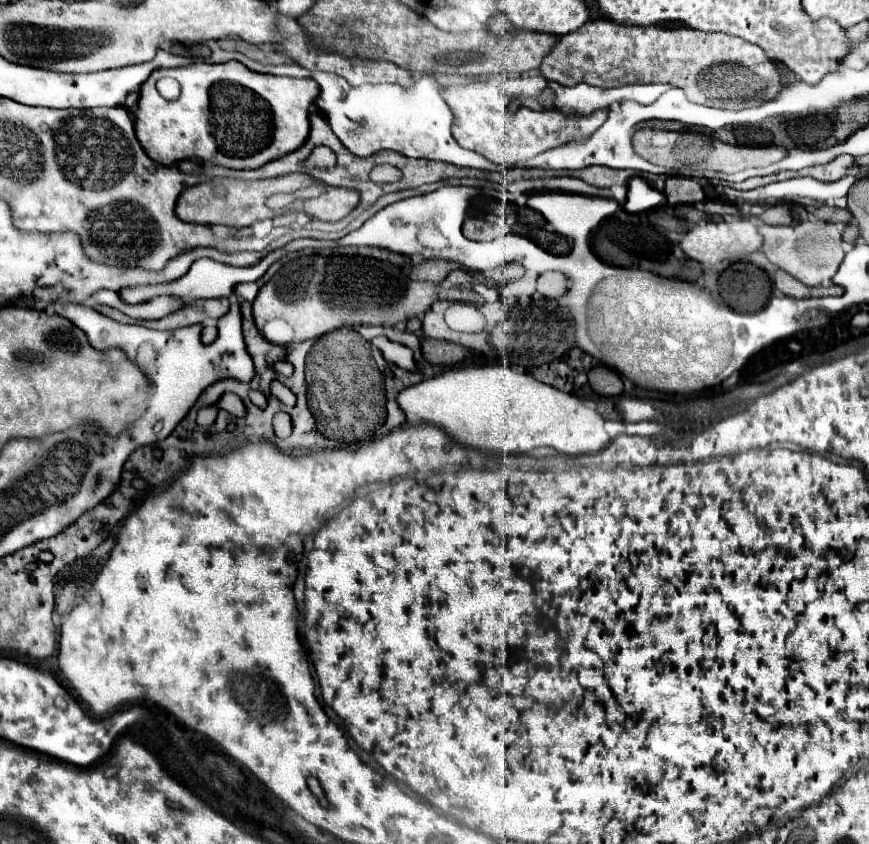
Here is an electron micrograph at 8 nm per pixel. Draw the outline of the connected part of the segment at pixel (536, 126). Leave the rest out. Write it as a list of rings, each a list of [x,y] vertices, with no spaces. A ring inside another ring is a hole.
[[[471,82],[467,86],[447,86],[443,98],[455,114],[453,138],[467,150],[473,150],[487,160],[501,164],[505,168],[515,168],[517,164],[557,146],[573,140],[587,140],[607,118],[605,110],[597,110],[591,116],[565,116],[557,110],[531,110],[521,106],[515,114],[507,112],[507,96],[497,82]]]

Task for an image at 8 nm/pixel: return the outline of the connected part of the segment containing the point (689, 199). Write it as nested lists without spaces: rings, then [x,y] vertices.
[[[679,176],[667,178],[663,194],[667,196],[667,204],[669,206],[695,204],[695,202],[703,202],[705,200],[705,192],[703,192],[701,184],[695,182],[693,178],[679,178]]]

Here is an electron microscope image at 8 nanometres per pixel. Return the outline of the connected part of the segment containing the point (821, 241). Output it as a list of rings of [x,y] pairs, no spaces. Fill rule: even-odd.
[[[821,220],[803,222],[803,224],[797,224],[797,226],[767,226],[767,224],[759,226],[759,232],[765,238],[763,252],[769,258],[769,262],[773,262],[777,268],[785,270],[787,274],[793,274],[797,280],[801,280],[807,286],[823,286],[823,284],[831,282],[831,278],[839,270],[839,264],[845,258],[843,240],[841,240],[843,230],[845,230],[843,224],[831,224],[831,222],[821,222]]]

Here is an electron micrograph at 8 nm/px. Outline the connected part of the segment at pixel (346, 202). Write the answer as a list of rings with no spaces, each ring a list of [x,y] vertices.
[[[323,184],[323,192],[317,198],[303,200],[301,210],[323,222],[337,222],[345,218],[357,204],[359,204],[359,192]]]

